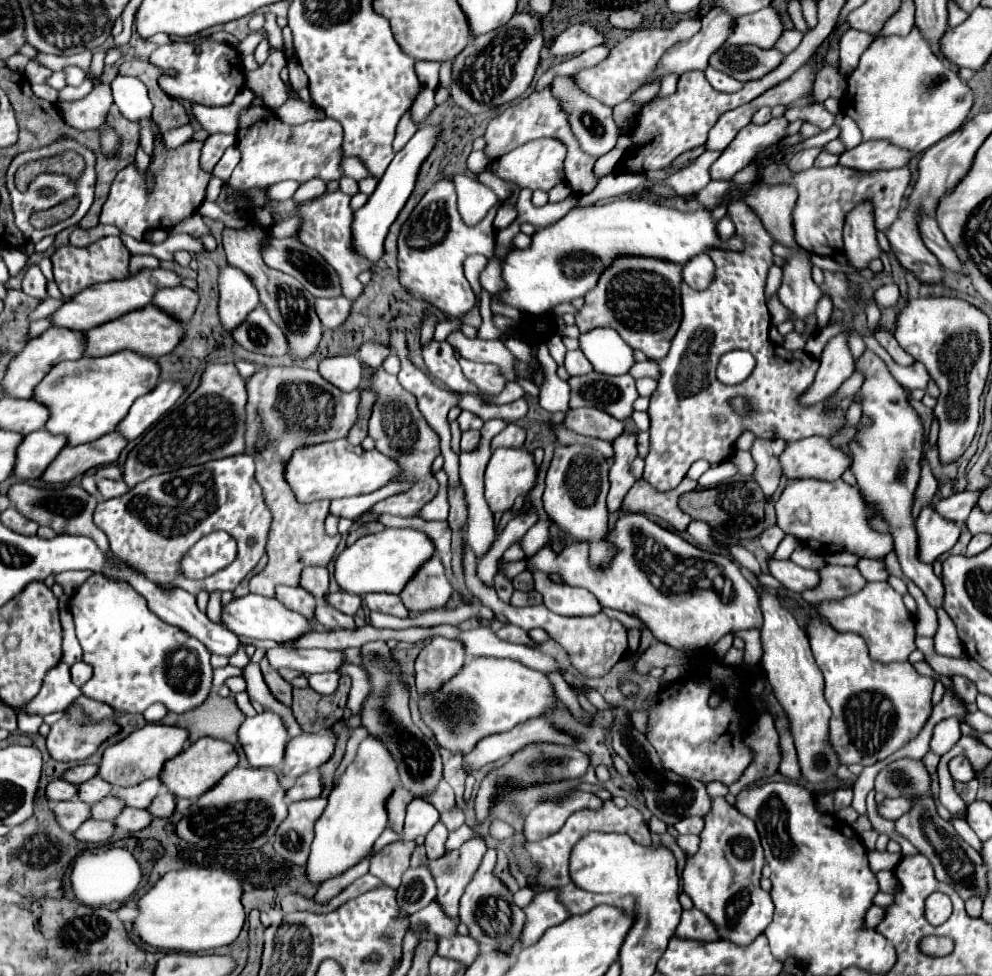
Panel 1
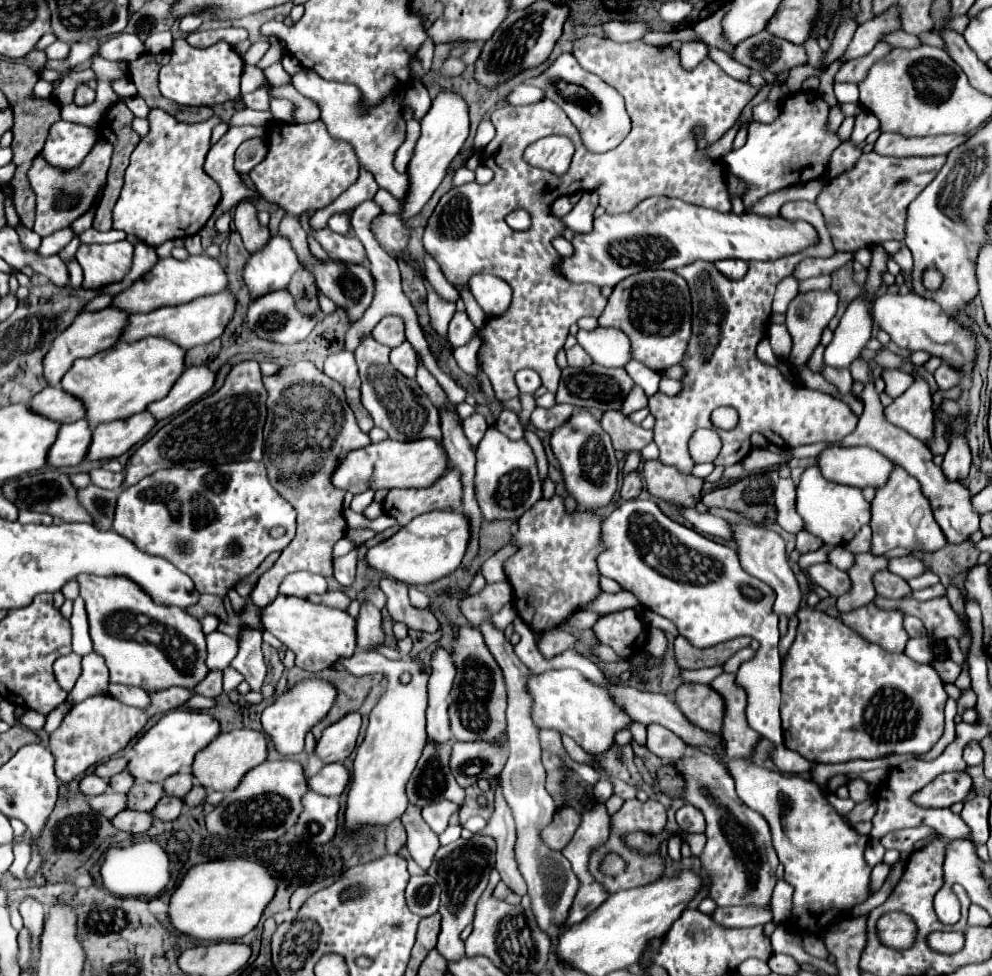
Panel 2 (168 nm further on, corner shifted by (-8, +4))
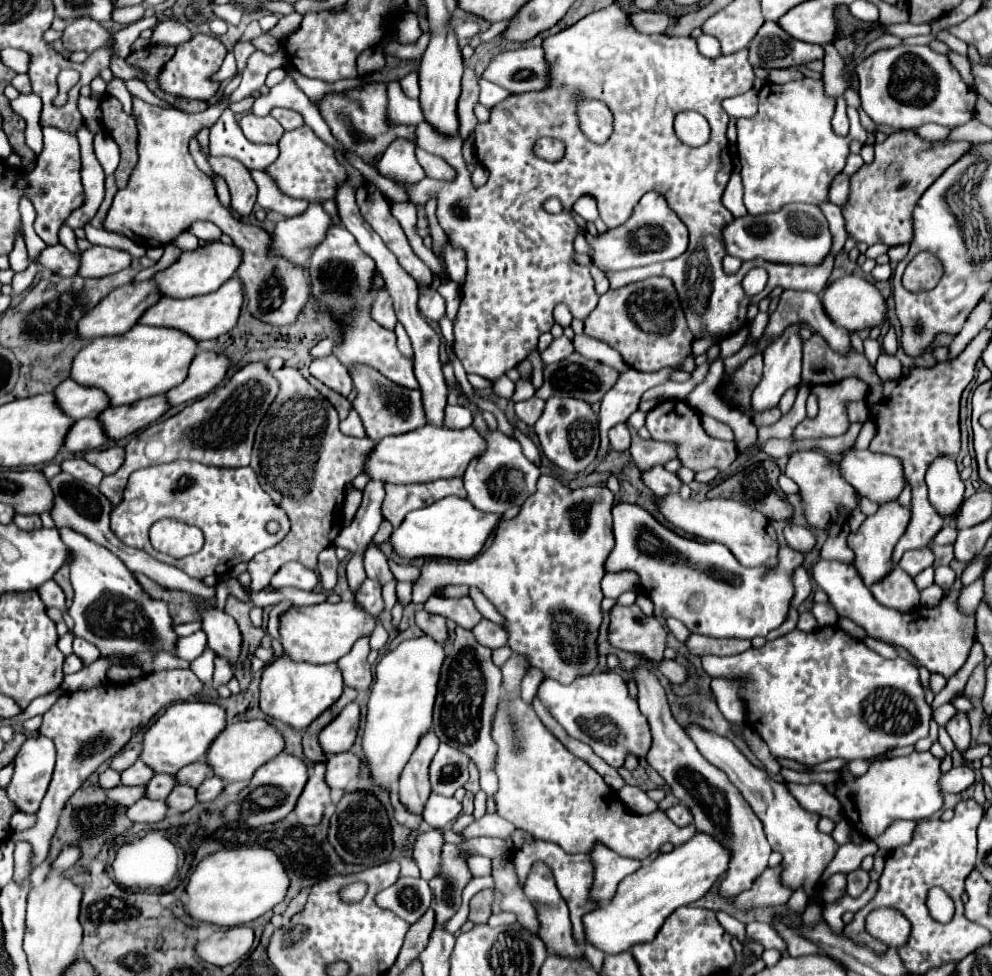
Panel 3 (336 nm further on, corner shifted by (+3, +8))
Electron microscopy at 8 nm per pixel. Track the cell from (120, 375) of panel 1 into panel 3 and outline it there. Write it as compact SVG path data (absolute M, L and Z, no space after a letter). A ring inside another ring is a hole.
M135 325L131 331L127 331L121 337L101 337L101 341L91 341L85 345L71 363L69 369L69 379L83 387L95 387L101 389L109 397L109 405L129 405L139 399L155 397L167 393L171 387L179 385L187 377L187 367L189 361L193 359L193 353L197 349L197 341L191 339L189 335L175 331L175 329L161 329L161 327L145 327L145 325Z

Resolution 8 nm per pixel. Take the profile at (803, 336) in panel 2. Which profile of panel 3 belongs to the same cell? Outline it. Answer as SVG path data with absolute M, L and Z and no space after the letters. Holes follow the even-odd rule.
M799 323L789 325L779 339L767 345L763 351L763 379L751 395L753 409L777 405L789 387L801 383L801 345L803 339L799 335Z

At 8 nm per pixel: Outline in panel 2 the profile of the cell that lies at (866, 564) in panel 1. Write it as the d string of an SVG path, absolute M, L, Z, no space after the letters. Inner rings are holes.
M898 557L898 559L890 559L890 571L904 579L912 579L922 575L926 571L926 565L916 557Z

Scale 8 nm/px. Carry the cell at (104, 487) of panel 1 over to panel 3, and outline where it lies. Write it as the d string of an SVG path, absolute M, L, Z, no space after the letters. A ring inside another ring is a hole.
M67 459L61 463L61 469L73 477L77 477L79 481L91 483L91 485L99 485L103 479L103 473L93 467L91 463L87 463L85 459Z

